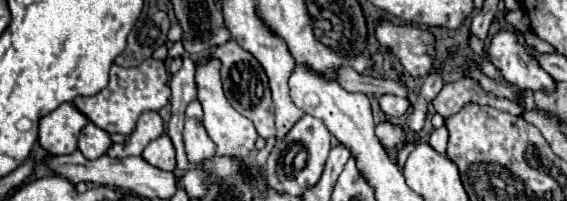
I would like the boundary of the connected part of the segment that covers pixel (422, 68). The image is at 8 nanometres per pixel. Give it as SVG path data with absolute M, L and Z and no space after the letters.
M378 22L376 38L392 50L412 76L426 76L432 66L432 36L416 26L392 26Z

